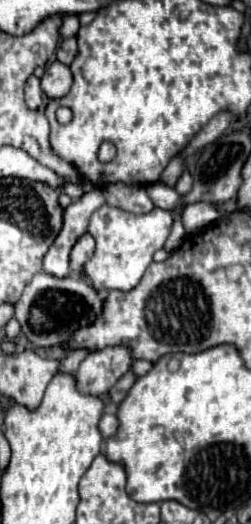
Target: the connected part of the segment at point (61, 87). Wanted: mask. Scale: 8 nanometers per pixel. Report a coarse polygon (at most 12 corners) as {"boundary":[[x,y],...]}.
{"boundary":[[62,62],[46,68],[42,82],[50,100],[66,96],[72,86],[70,68]]}

